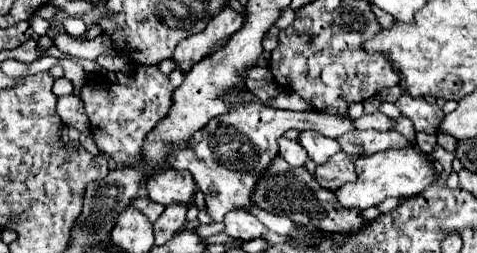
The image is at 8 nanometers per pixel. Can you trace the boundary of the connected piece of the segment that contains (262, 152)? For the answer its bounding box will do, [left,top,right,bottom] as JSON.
[167,103,355,221]

